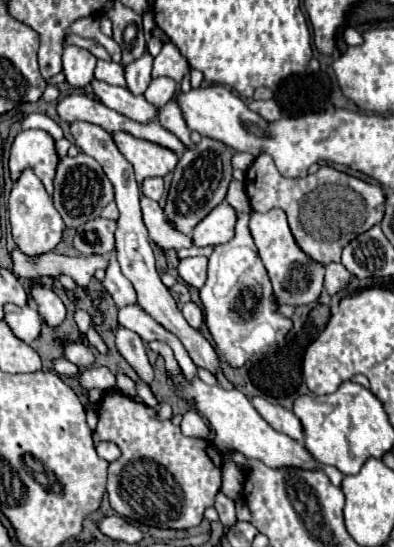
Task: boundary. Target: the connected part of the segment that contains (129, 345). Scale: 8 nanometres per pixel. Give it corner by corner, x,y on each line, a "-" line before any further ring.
118,325
118,329
116,329
116,347
118,347
120,355
132,365
132,369
140,377
140,383
136,383
138,397
146,405
156,405
158,401
156,401
154,393
150,393
150,383
154,379
154,373
152,373
150,361
146,357
146,347
144,347
144,341
140,339
140,335
126,329
126,327
122,327
122,325

